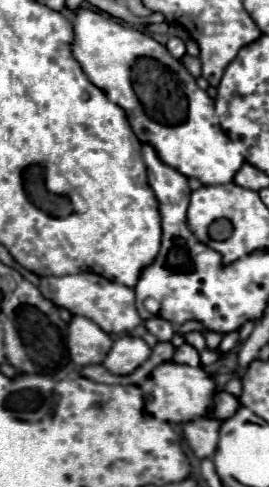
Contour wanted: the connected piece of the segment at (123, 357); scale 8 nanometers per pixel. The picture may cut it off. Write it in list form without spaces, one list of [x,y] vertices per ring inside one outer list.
[[[118,337],[104,359],[104,367],[114,375],[130,375],[150,357],[150,351],[140,337]]]

